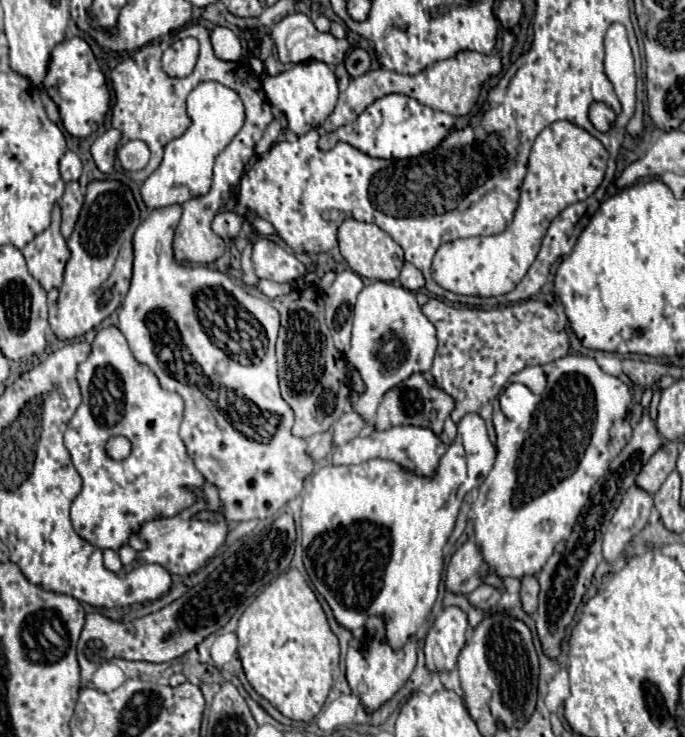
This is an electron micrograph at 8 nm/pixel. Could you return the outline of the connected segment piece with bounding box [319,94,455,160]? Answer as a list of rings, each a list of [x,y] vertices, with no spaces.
[[[387,94],[375,100],[359,118],[349,124],[341,126],[319,140],[321,150],[331,150],[337,142],[347,142],[353,148],[369,154],[373,158],[413,158],[423,152],[431,152],[451,130],[455,128],[455,118],[445,112],[431,110],[429,106],[419,104],[415,98],[403,94]]]

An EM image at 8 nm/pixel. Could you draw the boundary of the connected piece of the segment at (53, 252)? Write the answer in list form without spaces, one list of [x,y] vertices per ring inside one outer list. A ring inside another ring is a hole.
[[[55,206],[53,216],[51,216],[51,226],[39,236],[35,236],[23,248],[23,256],[25,256],[31,276],[47,292],[51,288],[61,288],[63,270],[71,254],[59,226],[61,226],[61,210],[59,206]]]

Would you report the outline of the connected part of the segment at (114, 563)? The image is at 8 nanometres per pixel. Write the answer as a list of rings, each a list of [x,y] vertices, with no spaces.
[[[103,550],[103,564],[105,564],[105,568],[107,570],[111,570],[111,572],[119,572],[121,570],[121,560],[119,560],[119,556],[113,552],[113,550]]]

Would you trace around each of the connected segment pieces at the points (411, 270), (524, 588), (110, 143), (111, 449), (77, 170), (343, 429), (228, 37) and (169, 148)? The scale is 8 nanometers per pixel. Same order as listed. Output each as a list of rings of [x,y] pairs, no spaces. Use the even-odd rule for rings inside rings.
[[[405,262],[403,268],[401,268],[401,274],[399,274],[399,282],[403,288],[411,290],[411,292],[417,292],[425,286],[425,280],[423,280],[423,274],[419,268],[415,268],[413,264]]]
[[[525,576],[521,580],[521,604],[527,614],[533,614],[537,610],[537,594],[539,594],[539,584],[535,576]]]
[[[111,128],[107,132],[103,132],[91,146],[91,154],[93,154],[93,160],[97,164],[97,168],[101,172],[111,172],[113,170],[113,162],[115,162],[115,156],[117,156],[117,146],[119,146],[119,140],[121,140],[121,132]]]
[[[113,436],[113,438],[107,440],[105,450],[107,450],[109,458],[123,460],[123,458],[127,458],[131,454],[131,442],[125,436]]]
[[[67,150],[63,154],[63,158],[59,160],[59,172],[61,172],[61,178],[65,182],[79,180],[79,176],[81,176],[81,160],[79,160],[79,156],[75,152]]]
[[[355,412],[341,416],[333,426],[333,446],[341,446],[341,444],[353,440],[355,436],[359,436],[363,426],[365,426],[365,422]]]
[[[215,26],[211,30],[211,46],[215,56],[225,62],[237,62],[245,56],[245,50],[241,48],[239,38],[229,28],[223,28],[223,26]]]
[[[201,82],[187,98],[187,114],[191,126],[187,132],[165,146],[161,166],[143,182],[141,196],[147,208],[163,208],[169,204],[183,204],[189,198],[205,196],[211,188],[213,162],[217,154],[233,140],[245,120],[241,98],[223,84]]]

